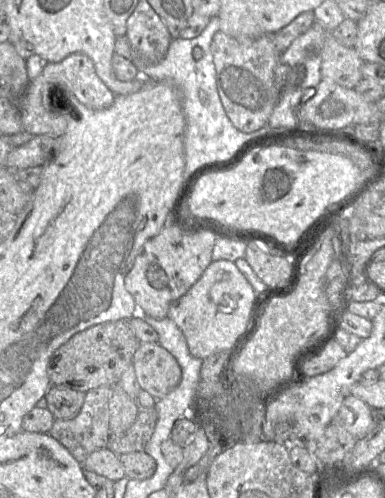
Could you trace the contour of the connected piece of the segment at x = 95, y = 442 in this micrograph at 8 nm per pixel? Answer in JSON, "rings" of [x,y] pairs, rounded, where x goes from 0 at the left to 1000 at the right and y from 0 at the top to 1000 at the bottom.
{"rings":[[[268,773],[223,787],[213,819],[200,835],[182,841],[143,841],[125,871],[158,890],[182,912],[216,934],[244,906],[278,900],[283,888],[283,805],[291,775]]]}

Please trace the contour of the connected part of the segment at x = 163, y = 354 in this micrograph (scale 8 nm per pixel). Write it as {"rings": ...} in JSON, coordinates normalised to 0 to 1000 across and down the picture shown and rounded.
{"rings":[[[366,687],[343,733],[364,777],[405,803],[431,795],[470,765],[457,719],[410,687]]]}

